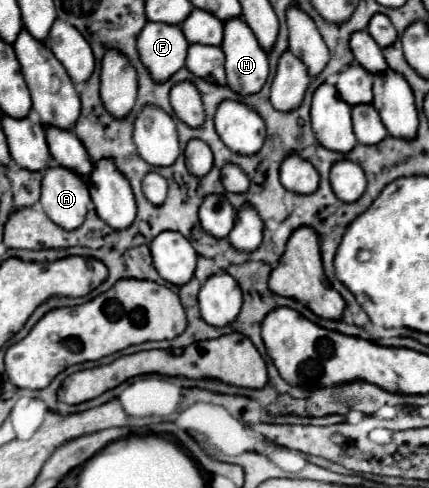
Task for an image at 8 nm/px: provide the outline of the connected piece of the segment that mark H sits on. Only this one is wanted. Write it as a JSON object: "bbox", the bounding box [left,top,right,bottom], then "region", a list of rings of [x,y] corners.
{"bbox":[222,19,268,95],"region":[[[228,19],[224,23],[224,41],[222,41],[222,51],[226,55],[226,77],[228,77],[228,87],[240,95],[250,95],[260,91],[264,81],[268,79],[268,55],[260,47],[256,35],[248,27],[248,23],[240,19]]]}

